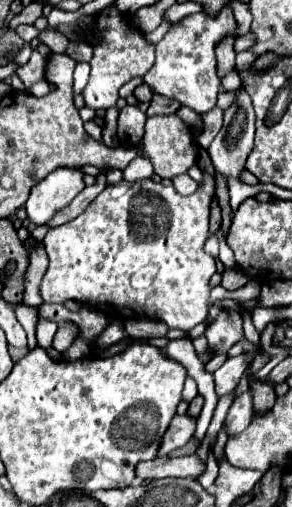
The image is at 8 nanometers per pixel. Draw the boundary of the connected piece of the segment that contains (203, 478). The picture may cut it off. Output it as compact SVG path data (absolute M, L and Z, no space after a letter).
M209 451L205 472L198 477L198 482L203 488L210 490L214 486L219 471L218 463L212 451Z

